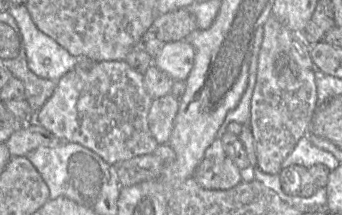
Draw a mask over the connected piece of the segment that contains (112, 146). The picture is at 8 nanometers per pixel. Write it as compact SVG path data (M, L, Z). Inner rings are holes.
M124 60L92 62L90 66L78 65L58 81L52 96L34 113L32 124L38 124L62 142L80 144L113 165L136 156L153 154L158 147L148 125L148 113L153 99L144 87L144 75L136 72Z

